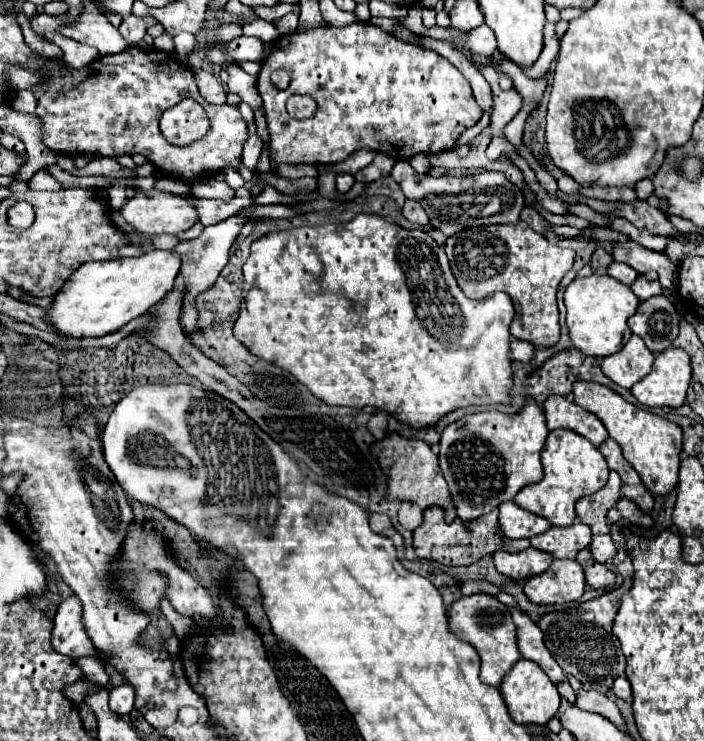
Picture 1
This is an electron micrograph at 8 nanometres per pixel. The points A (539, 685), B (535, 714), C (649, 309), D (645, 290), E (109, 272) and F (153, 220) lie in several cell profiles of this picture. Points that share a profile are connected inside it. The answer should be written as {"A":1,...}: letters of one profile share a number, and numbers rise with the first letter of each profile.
{"A":1,"B":1,"C":2,"D":3,"E":4,"F":5}

